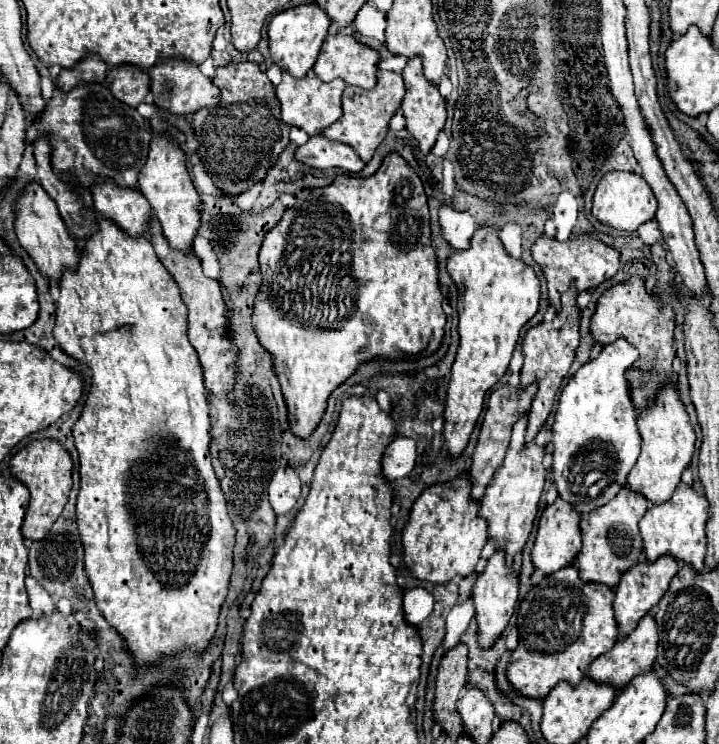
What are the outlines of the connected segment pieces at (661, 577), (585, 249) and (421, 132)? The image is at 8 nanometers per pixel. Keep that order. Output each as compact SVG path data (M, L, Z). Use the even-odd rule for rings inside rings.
M662 555L658 557L658 561L646 561L646 559L638 561L632 569L622 573L622 581L616 587L616 599L614 599L616 623L622 637L626 637L638 625L638 621L658 605L660 597L666 593L668 583L678 573L678 569L680 569L680 563L674 557Z
M582 233L582 235L572 235L568 241L556 241L552 237L540 237L536 239L534 247L532 247L532 257L540 263L546 281L548 281L548 297L550 303L558 309L560 307L560 295L570 287L572 279L576 279L576 289L584 291L584 289L594 289L598 283L610 279L618 267L620 267L620 253L602 243L600 239L596 239L594 235Z
M410 57L408 65L402 71L402 77L404 77L404 83L406 83L406 95L404 95L404 101L402 101L406 127L418 139L420 151L428 153L434 147L434 143L436 143L438 131L444 127L444 121L446 121L446 101L440 95L438 87L432 85L424 77L424 73L422 73L422 59L420 57Z

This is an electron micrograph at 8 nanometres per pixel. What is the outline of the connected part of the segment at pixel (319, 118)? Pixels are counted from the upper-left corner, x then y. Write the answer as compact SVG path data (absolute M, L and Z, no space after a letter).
M288 71L282 73L282 83L276 87L276 95L278 95L280 107L282 107L282 121L304 129L308 135L320 135L324 127L332 125L334 121L338 121L342 117L340 97L342 97L344 87L346 87L346 83L342 79L324 83L314 73L310 73L308 77L302 77L302 79L292 77Z

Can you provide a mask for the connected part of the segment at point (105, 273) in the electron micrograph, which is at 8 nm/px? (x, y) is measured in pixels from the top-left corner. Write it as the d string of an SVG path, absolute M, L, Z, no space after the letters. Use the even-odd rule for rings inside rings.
M94 211L98 231L92 233L88 239L82 241L82 253L76 269L66 269L60 277L60 299L56 305L56 323L54 323L54 337L60 347L72 355L74 359L82 361L92 369L92 387L86 397L84 409L76 425L72 427L74 443L80 455L80 491L76 503L76 519L78 531L84 545L84 565L86 575L92 583L94 597L98 609L104 613L106 621L124 637L128 649L132 651L134 659L140 665L148 665L162 655L174 655L184 649L204 651L208 641L216 631L216 621L220 607L228 593L228 581L232 571L232 555L234 555L234 527L228 517L226 499L220 489L220 481L212 467L210 457L210 417L208 417L208 399L206 387L202 377L202 365L198 365L198 355L188 341L186 333L186 305L178 297L178 285L174 277L164 269L158 261L154 247L150 245L146 235L132 237L120 225L98 215Z

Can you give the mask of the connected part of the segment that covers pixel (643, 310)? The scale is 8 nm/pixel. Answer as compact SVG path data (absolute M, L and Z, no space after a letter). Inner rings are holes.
M630 277L624 283L612 285L606 289L598 303L596 313L592 315L592 335L600 345L606 345L610 341L616 341L618 337L626 337L632 345L638 347L640 359L630 367L630 385L632 385L632 397L638 413L652 403L652 399L658 393L658 387L670 381L672 375L672 339L674 339L674 325L676 315L670 305L662 305L660 297L654 293L648 293L644 277Z

